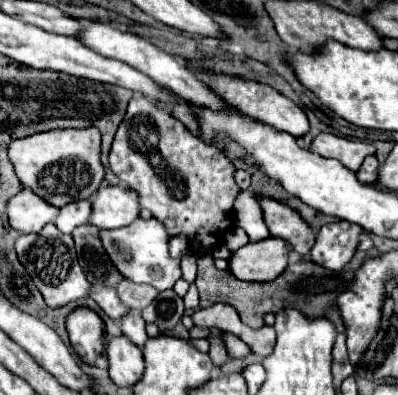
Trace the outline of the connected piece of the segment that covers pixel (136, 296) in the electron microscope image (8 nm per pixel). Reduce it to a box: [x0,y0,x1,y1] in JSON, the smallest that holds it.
[116,281,158,309]

